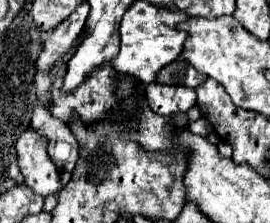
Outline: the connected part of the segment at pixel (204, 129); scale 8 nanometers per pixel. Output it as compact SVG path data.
M204 117L199 118L197 121L190 123L188 126L189 131L193 134L207 137L213 132L213 127L210 122Z

